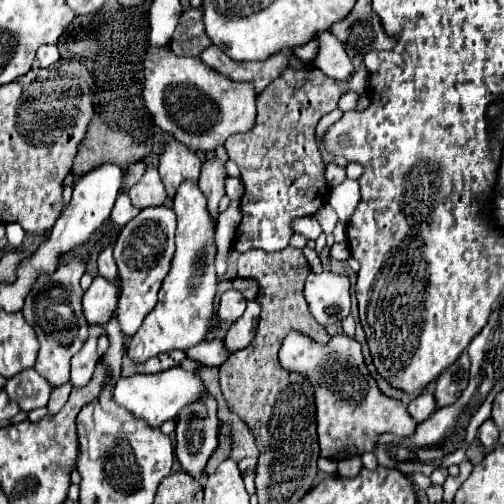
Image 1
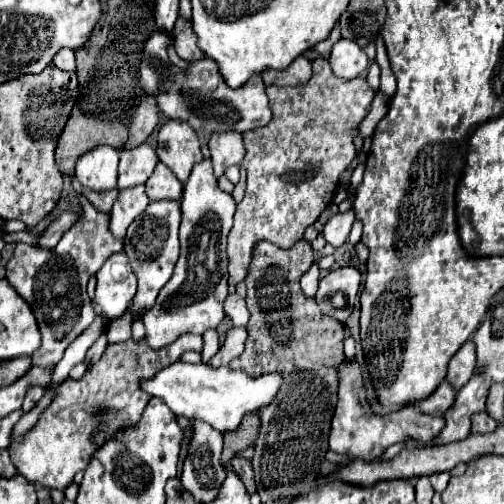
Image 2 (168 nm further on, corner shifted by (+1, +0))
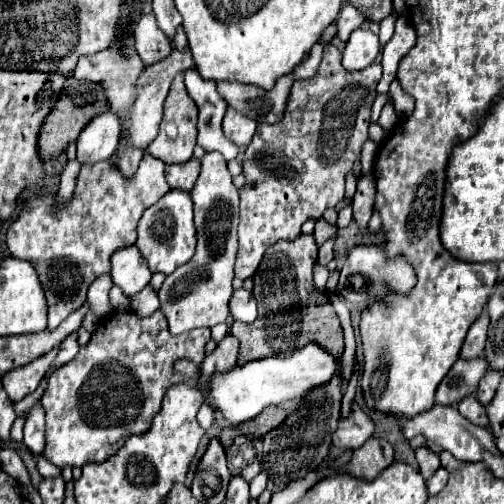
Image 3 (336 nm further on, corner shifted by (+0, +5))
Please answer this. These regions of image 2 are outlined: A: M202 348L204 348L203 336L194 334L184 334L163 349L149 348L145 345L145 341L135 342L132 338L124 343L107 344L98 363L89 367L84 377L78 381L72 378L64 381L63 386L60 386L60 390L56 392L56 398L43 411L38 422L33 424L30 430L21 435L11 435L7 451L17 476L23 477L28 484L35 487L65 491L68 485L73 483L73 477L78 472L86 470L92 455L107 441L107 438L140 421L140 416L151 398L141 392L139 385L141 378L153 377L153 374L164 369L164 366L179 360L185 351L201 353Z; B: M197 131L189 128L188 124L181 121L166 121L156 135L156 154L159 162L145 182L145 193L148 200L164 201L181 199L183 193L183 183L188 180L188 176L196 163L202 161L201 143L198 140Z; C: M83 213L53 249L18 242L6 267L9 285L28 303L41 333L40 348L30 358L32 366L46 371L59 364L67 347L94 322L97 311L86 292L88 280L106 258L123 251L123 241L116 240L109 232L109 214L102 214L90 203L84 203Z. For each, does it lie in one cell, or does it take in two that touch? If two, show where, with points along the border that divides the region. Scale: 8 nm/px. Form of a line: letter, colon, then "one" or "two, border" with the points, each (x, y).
A: one
B: two, border (159, 162), (172, 173), (182, 184)
C: one

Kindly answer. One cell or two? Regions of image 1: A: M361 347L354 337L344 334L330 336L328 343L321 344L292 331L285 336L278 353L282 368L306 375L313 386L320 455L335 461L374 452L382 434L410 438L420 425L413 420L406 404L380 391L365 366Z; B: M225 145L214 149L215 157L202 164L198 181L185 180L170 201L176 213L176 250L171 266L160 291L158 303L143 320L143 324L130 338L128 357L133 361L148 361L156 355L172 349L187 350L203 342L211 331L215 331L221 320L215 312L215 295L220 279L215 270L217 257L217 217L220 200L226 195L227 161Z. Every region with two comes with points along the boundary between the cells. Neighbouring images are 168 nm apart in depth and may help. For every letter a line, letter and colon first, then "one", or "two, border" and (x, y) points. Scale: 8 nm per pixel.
A: one
B: two, border (198, 181), (198, 187), (204, 195), (209, 213), (215, 219)

